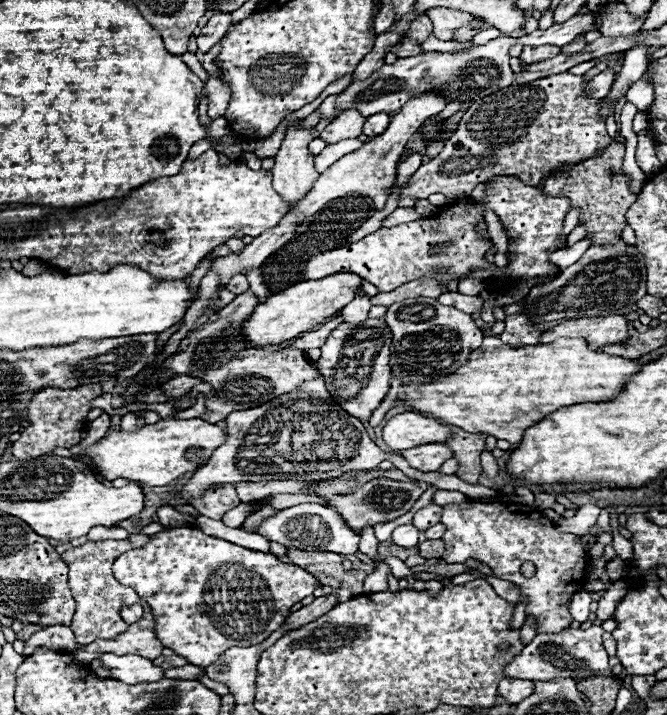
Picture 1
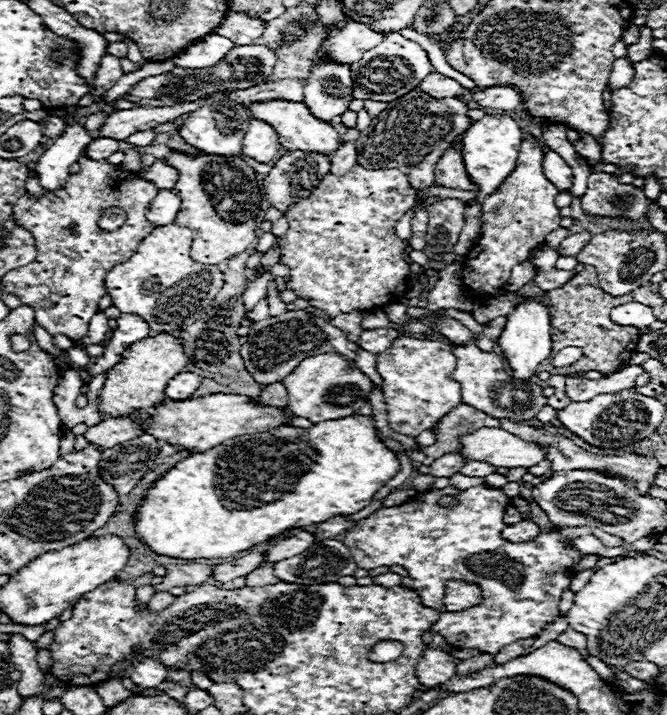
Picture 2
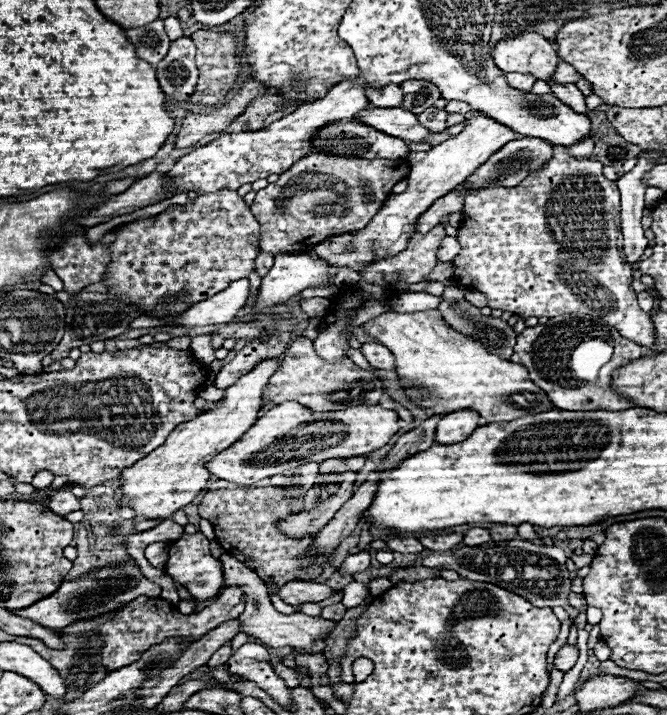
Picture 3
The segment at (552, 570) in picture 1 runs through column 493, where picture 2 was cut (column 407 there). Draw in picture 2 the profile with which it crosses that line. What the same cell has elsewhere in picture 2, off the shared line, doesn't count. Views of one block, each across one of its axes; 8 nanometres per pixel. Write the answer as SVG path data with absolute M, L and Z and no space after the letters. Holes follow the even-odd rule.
M446 486L442 490L430 490L416 494L412 500L400 506L382 508L376 514L358 520L344 544L350 548L358 568L372 570L378 566L400 564L414 580L414 590L430 608L440 608L440 620L434 632L440 632L448 644L458 648L480 650L482 654L498 654L504 646L538 636L544 626L552 624L558 616L562 592L570 588L574 578L574 566L584 558L572 542L580 536L592 534L604 546L620 546L622 538L606 534L598 528L556 528L540 534L528 544L508 544L502 540L504 510L510 498L500 488L472 486L458 490ZM442 496L458 496L458 506L442 508L438 500ZM464 580L482 588L484 602L464 612L444 610L444 582Z

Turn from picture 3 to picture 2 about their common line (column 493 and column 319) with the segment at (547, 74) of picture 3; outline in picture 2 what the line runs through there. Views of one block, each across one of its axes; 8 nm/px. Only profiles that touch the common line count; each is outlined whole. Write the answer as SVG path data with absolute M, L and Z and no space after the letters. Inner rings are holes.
M352 22L352 24L346 24L340 32L330 36L328 40L324 40L322 48L318 50L318 58L328 54L338 62L354 64L356 60L362 58L362 52L374 48L386 36L388 34L374 30L370 24Z

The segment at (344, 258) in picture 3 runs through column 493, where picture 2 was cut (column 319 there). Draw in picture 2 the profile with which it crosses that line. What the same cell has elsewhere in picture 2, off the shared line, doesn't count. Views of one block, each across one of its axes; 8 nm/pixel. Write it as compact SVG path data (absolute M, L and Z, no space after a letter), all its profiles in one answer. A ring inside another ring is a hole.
M272 100L268 104L254 104L250 108L252 116L260 120L268 120L272 128L276 128L280 136L280 144L288 150L302 150L302 152L316 152L322 156L332 156L340 146L342 138L340 134L332 128L332 124L316 118L304 102L288 102L288 100Z

